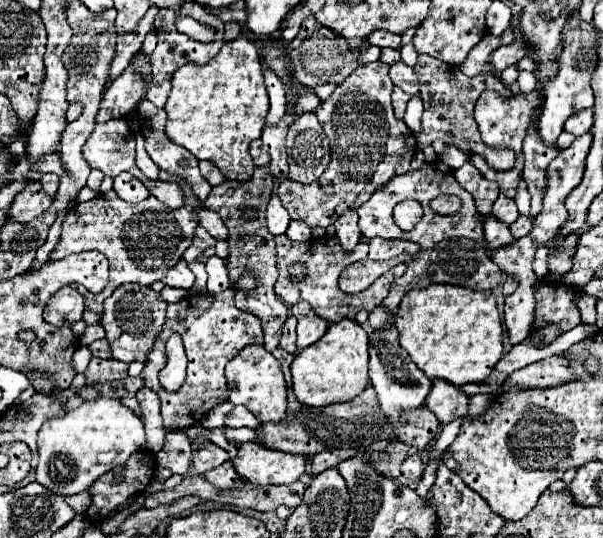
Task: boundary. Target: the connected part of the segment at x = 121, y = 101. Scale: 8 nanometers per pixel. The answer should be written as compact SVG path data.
M128 66L106 88L104 98L100 102L100 110L96 114L96 122L108 122L130 114L136 108L136 104L144 98L144 94L146 94L146 84L142 74L136 72L132 66Z

